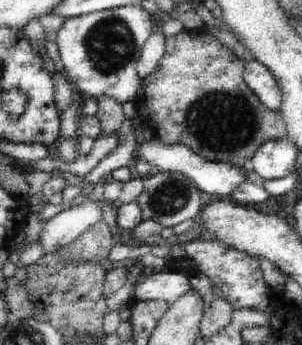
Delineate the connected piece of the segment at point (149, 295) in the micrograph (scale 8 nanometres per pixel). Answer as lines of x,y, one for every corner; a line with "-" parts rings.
174,271
154,272
138,280
138,288
132,292
132,298
147,302
162,300
170,305
178,301
190,290
189,275

